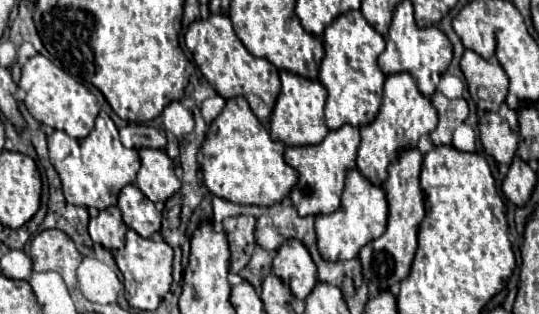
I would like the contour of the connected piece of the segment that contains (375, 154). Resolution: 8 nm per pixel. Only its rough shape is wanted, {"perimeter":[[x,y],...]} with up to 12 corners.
{"perimeter":[[409,73],[385,79],[361,127],[359,173],[383,185],[401,151],[437,127]]}

